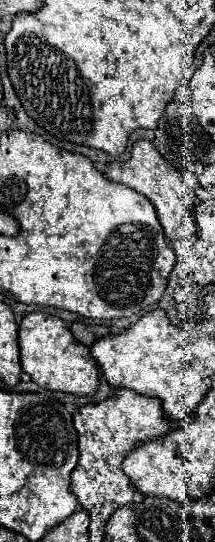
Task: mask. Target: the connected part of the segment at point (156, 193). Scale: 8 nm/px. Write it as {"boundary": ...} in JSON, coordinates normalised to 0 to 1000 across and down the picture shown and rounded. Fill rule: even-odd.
{"boundary":[[[693,258],[628,262],[600,295],[498,303],[498,328],[563,336],[563,339],[637,351],[647,358],[665,358],[702,369],[702,376],[730,387],[730,402],[749,406],[749,417],[767,435],[786,441],[795,458],[805,458],[805,443],[907,432],[902,384],[907,369],[916,369],[916,362],[907,362],[916,339],[888,336],[888,347],[870,339],[851,339],[842,321],[730,280],[730,273]],[[665,343],[674,343],[674,354],[665,354]]]}

